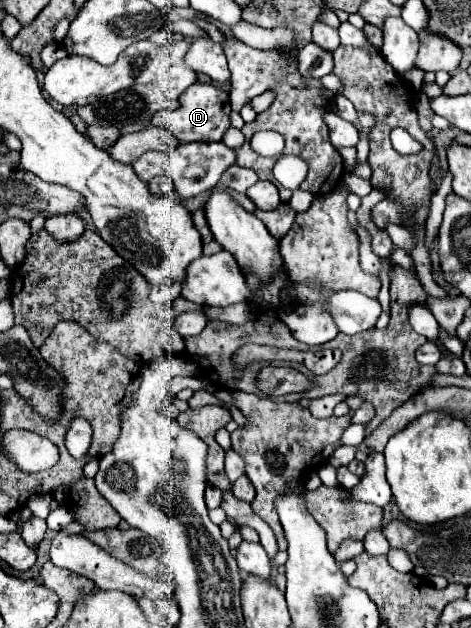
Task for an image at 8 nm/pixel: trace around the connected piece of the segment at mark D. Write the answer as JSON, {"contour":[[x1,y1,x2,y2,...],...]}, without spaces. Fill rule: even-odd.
{"contour":[[194,82,180,96,180,106,176,110,156,112,152,116,152,126,166,128,180,144,186,142,220,142,224,132,230,128,230,100,226,92,220,92,214,86]]}

